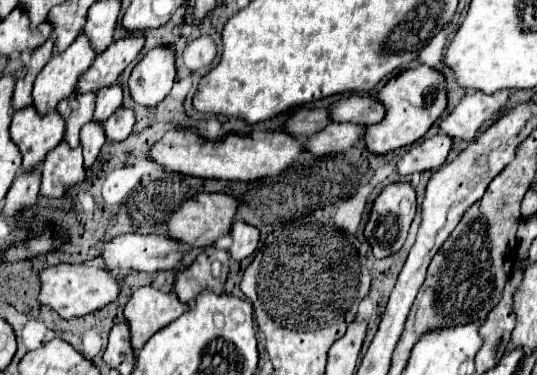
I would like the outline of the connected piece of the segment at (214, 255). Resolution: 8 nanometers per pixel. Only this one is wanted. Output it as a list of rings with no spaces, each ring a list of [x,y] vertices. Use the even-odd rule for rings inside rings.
[[[215,246],[205,248],[195,260],[193,266],[179,270],[177,282],[175,282],[175,292],[181,298],[181,302],[191,304],[199,292],[209,290],[215,294],[225,292],[225,280],[229,274],[229,252],[219,250]],[[217,264],[217,268],[213,268]]]

